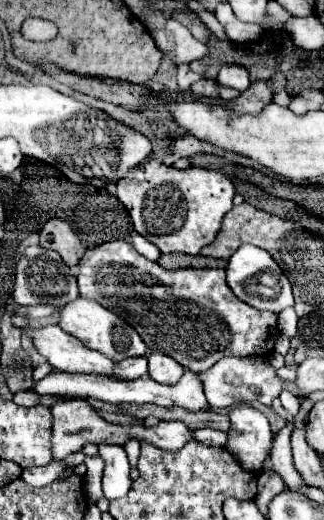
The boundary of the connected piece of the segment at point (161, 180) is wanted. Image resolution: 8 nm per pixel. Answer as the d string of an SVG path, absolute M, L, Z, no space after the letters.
M151 159L135 167L117 183L117 197L127 207L135 231L147 237L151 243L155 243L161 249L161 253L179 251L187 255L197 255L219 233L225 213L231 211L233 207L233 195L235 195L235 187L221 171L199 169L199 167L175 169L171 165L161 163L159 159Z

